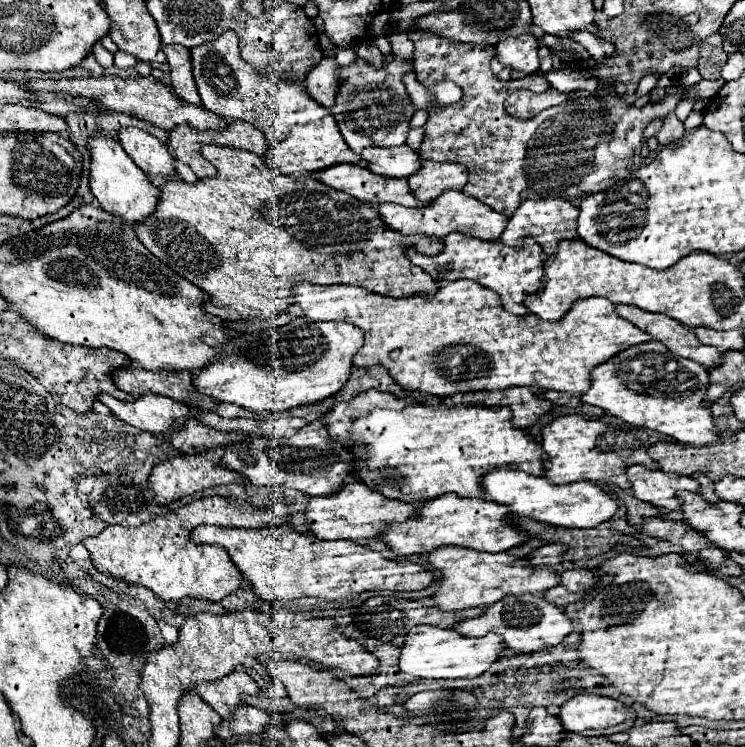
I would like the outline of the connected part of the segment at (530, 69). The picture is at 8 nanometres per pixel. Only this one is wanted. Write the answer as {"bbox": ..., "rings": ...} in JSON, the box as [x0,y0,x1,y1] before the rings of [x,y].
{"bbox":[494,34,540,74],"rings":[[[524,34],[500,40],[498,44],[494,44],[494,52],[504,66],[512,70],[522,70],[526,74],[534,74],[540,70],[539,47],[540,43],[534,36]]]}

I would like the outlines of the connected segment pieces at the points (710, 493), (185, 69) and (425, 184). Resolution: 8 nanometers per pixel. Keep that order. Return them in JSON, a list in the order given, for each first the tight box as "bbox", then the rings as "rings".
[{"bbox":[692,474,720,502],"rings":[[[694,474],[692,478],[700,482],[700,496],[702,496],[704,500],[708,500],[708,502],[716,502],[716,500],[720,500],[720,498],[714,494],[714,482],[712,482],[710,478],[706,478],[704,474]]]},{"bbox":[164,44,200,104],"rings":[[[164,44],[164,54],[170,64],[170,80],[172,90],[190,104],[200,104],[200,96],[192,78],[192,64],[190,64],[190,50],[178,44]]]},{"bbox":[408,160,466,202],"rings":[[[422,160],[420,170],[408,178],[410,192],[420,202],[430,202],[430,198],[436,198],[438,194],[442,194],[442,190],[448,188],[460,190],[464,184],[466,184],[466,168],[436,160]]]}]

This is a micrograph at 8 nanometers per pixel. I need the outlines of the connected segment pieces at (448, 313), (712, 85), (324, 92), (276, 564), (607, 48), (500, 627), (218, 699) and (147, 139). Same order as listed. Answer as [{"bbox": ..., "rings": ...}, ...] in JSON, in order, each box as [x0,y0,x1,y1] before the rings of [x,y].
[{"bbox":[290,280,652,398],"rings":[[[454,280],[438,288],[438,292],[432,296],[416,294],[410,298],[380,296],[368,292],[366,288],[346,284],[318,286],[310,282],[296,282],[290,292],[292,302],[302,308],[304,318],[342,320],[358,326],[364,332],[364,344],[354,356],[356,368],[380,364],[390,372],[398,386],[440,398],[454,398],[456,394],[474,390],[504,390],[510,386],[538,386],[580,396],[590,388],[590,370],[598,366],[598,362],[606,362],[606,358],[612,358],[618,354],[618,350],[626,350],[626,346],[652,340],[650,334],[620,318],[610,300],[598,296],[576,300],[558,322],[548,322],[530,312],[524,316],[506,312],[498,294],[470,280]]]},{"bbox":[692,78,724,100],"rings":[[[718,78],[718,80],[700,80],[696,86],[692,86],[692,90],[696,92],[698,98],[710,100],[722,86],[724,86],[724,80],[722,78]]]},{"bbox":[306,58,342,110],"rings":[[[322,58],[322,62],[308,72],[306,92],[322,106],[332,110],[336,104],[336,94],[340,90],[340,84],[342,78],[338,62],[334,58]]]},{"bbox":[190,524,434,602],"rings":[[[202,524],[192,530],[190,540],[194,544],[222,546],[234,566],[238,566],[242,576],[252,584],[256,596],[270,602],[296,598],[338,600],[366,590],[412,592],[426,588],[434,580],[434,572],[428,566],[408,560],[388,560],[380,552],[372,552],[368,546],[352,540],[328,542],[308,538],[290,528],[220,528]]]},{"bbox":[570,30,614,58],"rings":[[[586,30],[574,32],[574,34],[570,34],[570,38],[576,40],[578,44],[582,44],[590,52],[590,56],[594,56],[594,58],[606,58],[614,52],[614,44],[610,44],[602,38],[596,38],[592,32],[586,32]]]},{"bbox":[454,594,572,654],"rings":[[[522,594],[522,596],[506,596],[502,602],[488,606],[482,616],[458,622],[454,630],[458,630],[462,636],[474,636],[474,638],[486,636],[486,632],[496,632],[498,636],[502,636],[502,644],[508,650],[522,654],[522,652],[546,650],[560,644],[564,636],[572,632],[572,624],[570,618],[558,606],[546,602],[542,596]]]},{"bbox":[194,670,260,720],"rings":[[[236,670],[234,674],[222,678],[222,682],[194,686],[194,692],[224,720],[230,720],[234,718],[234,712],[242,706],[242,696],[258,696],[260,686],[246,672]]]},{"bbox":[118,126,174,176],"rings":[[[126,126],[120,130],[118,140],[126,154],[140,166],[146,174],[164,174],[170,176],[174,174],[174,158],[168,152],[166,144],[162,144],[156,136],[140,130]]]}]

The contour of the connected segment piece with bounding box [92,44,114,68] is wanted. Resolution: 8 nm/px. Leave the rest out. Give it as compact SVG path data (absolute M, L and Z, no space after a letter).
M100 44L94 48L94 58L98 60L98 64L102 64L104 68L108 68L108 66L112 66L114 64L114 56L108 52L108 50L104 50Z

